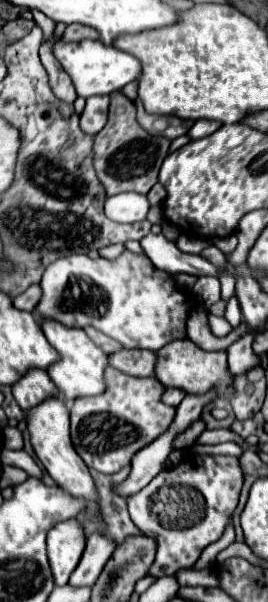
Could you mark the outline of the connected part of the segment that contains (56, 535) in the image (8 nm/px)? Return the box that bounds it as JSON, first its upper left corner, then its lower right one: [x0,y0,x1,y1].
[46,520,84,586]

